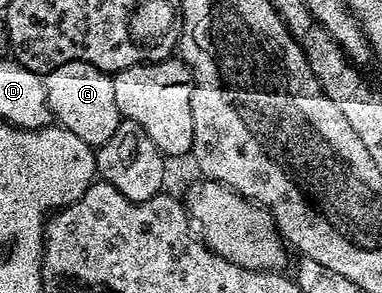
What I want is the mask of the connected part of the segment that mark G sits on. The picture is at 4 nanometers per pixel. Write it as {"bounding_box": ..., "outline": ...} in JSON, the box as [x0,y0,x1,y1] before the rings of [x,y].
{"bounding_box":[45,62,124,148],"outline":[[[69,62],[63,66],[58,66],[45,75],[45,85],[47,90],[47,104],[53,114],[53,121],[57,125],[68,128],[68,132],[80,136],[84,144],[95,148],[102,146],[108,140],[112,140],[112,132],[116,132],[118,125],[124,120],[120,108],[116,108],[116,91],[112,88],[113,77],[105,70],[98,70],[87,62]]]}

